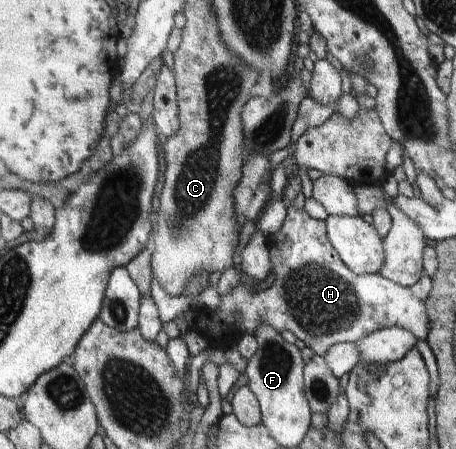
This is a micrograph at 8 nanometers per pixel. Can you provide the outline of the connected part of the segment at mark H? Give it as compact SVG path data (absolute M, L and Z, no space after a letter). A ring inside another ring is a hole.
M294 206L288 207L287 213L280 231L267 237L274 273L272 285L256 291L256 279L235 267L242 279L231 293L221 296L220 307L216 311L206 308L206 315L204 309L197 312L195 331L205 336L209 348L235 347L238 337L254 334L262 323L274 327L280 334L285 329L290 331L320 357L324 357L336 343L356 343L382 327L401 327L417 340L426 339L429 332L426 299L432 289L432 280L427 273L410 287L398 285L380 274L356 275L342 263L332 247L325 221L318 221L306 210Z

